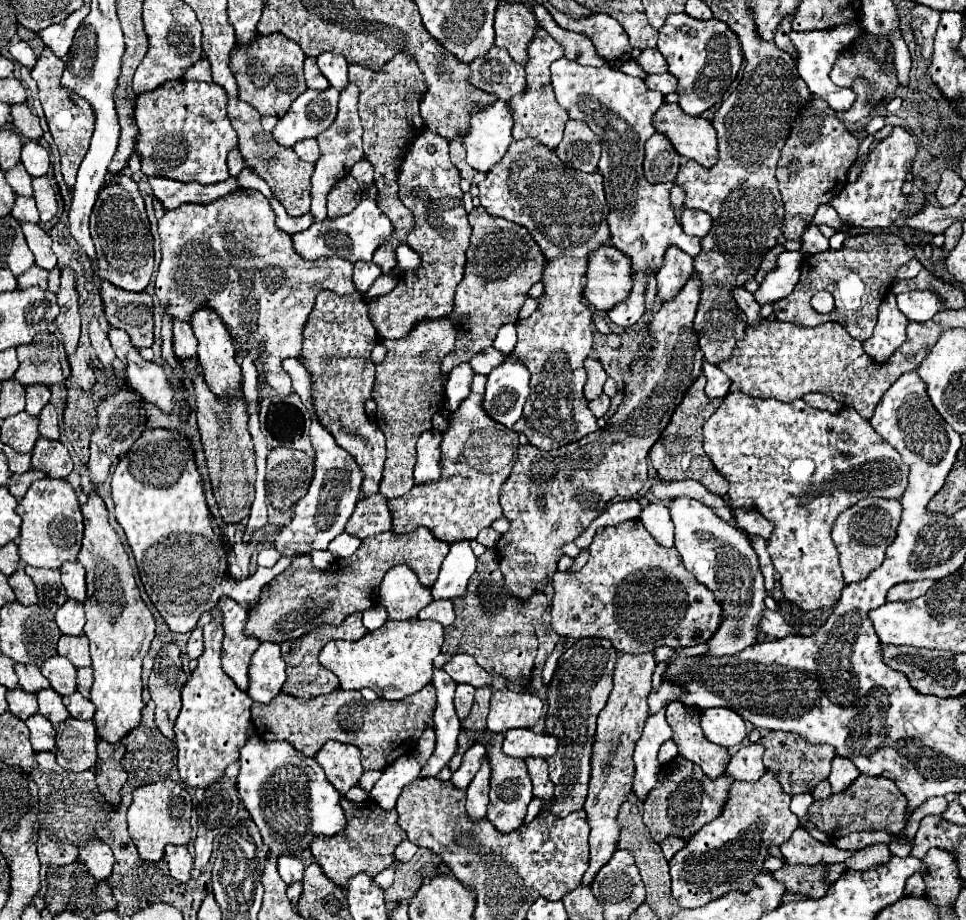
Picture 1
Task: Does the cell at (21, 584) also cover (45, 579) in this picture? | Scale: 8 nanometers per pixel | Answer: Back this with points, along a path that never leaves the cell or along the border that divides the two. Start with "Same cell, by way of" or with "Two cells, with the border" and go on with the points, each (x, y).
Two cells, with the border (25, 565), (24, 572), (26, 572), (26, 574), (34, 581), (34, 584), (36, 585), (39, 603)

